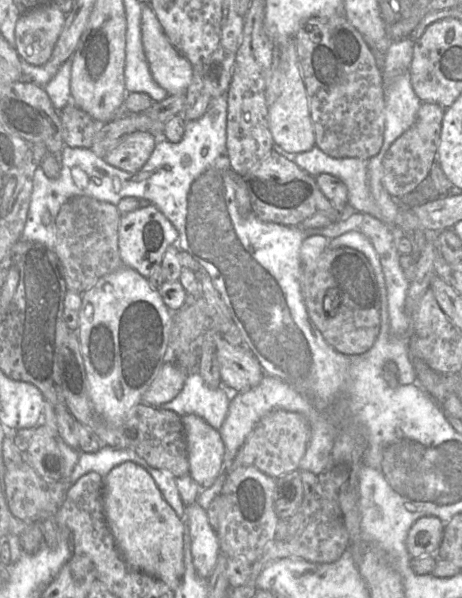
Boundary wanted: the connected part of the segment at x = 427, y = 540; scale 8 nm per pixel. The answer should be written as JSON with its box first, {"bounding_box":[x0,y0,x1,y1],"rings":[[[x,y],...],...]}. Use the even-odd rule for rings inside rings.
{"bounding_box":[406,516,445,557],"rings":[[[423,516],[409,529],[406,545],[411,557],[436,555],[445,523],[436,516]]]}

